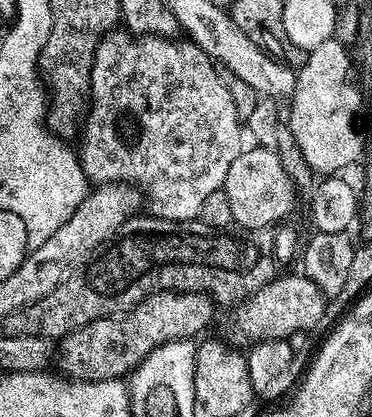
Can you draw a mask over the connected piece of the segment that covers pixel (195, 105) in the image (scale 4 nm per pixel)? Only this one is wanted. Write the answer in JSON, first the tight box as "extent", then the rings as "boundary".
{"extent":[78,27,242,221],"boundary":[[[117,27],[111,33],[105,35],[94,51],[94,63],[90,75],[92,91],[88,102],[88,112],[78,134],[80,165],[84,169],[84,174],[87,175],[89,182],[95,183],[97,186],[131,183],[140,190],[146,198],[147,204],[148,201],[152,204],[153,209],[151,210],[155,213],[155,216],[162,217],[165,221],[197,220],[202,211],[202,203],[206,203],[206,198],[213,191],[218,191],[224,187],[226,171],[230,171],[230,163],[234,163],[234,159],[242,151],[242,144],[240,145],[242,119],[238,115],[238,109],[234,107],[234,98],[231,97],[228,90],[228,82],[223,76],[220,78],[219,72],[221,73],[221,70],[218,68],[217,62],[208,57],[206,51],[202,51],[202,47],[198,47],[187,39],[133,35],[123,27]]]}

